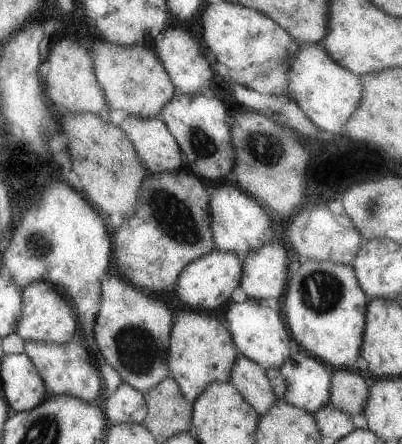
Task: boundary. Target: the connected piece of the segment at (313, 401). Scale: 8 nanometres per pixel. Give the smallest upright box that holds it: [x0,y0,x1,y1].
[279,350,332,414]

